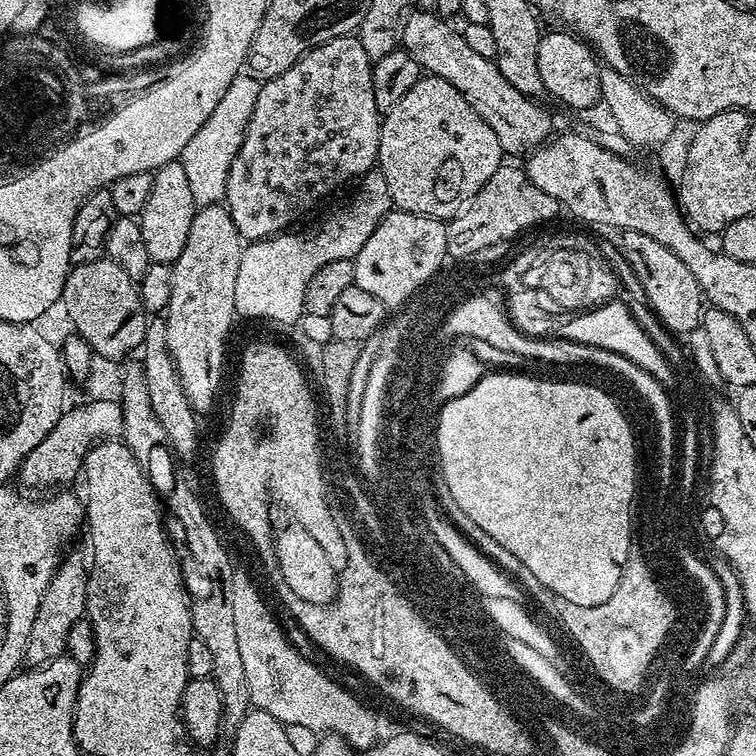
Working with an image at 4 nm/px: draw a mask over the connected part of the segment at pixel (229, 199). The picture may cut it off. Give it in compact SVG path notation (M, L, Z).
M349 34L311 48L297 58L290 70L261 83L254 114L250 114L240 149L234 162L230 162L224 191L228 213L234 226L238 226L241 241L280 235L335 188L351 185L377 167L382 114L374 102L373 63L362 50L359 35Z

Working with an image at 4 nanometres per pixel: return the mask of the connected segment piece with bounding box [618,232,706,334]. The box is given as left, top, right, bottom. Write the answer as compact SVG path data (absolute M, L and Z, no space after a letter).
M624 232L621 237L618 240L620 253L626 262L630 262L630 270L634 270L653 314L673 334L687 334L699 329L704 319L706 301L704 291L698 286L698 278L690 274L686 262L682 262L674 250L662 246L662 242L654 242L654 238L646 234Z

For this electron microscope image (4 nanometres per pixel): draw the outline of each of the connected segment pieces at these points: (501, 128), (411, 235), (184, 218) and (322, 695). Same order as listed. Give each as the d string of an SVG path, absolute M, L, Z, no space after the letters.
M432 10L414 13L402 27L403 48L420 63L427 75L441 76L462 94L462 98L466 98L466 102L470 102L470 110L494 130L501 153L523 157L524 148L532 150L543 145L553 132L552 120L538 105L540 103L520 90L514 90L514 86L502 78L502 70L498 70L496 61L474 54L474 49L466 46L463 31L456 29L455 32L448 24L451 23Z
M393 210L382 218L366 246L358 250L354 261L355 283L366 290L366 294L374 294L378 302L396 310L408 304L437 275L436 271L443 266L447 256L445 221Z
M179 159L171 160L155 169L152 178L150 198L146 198L146 206L142 206L138 217L142 242L146 242L146 254L151 263L172 265L186 247L186 238L190 235L190 222L194 222L198 205L194 193L190 190L186 170L182 170Z
M258 587L254 596L244 600L236 596L231 598L238 650L245 663L252 708L273 714L285 725L301 724L319 734L327 732L340 736L356 750L368 748L373 743L374 746L378 726L373 712L302 655L286 638L261 589Z

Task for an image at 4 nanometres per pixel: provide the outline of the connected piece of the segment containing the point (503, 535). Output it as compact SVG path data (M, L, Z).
M496 370L492 374L493 376L491 374L483 375L468 393L449 399L444 404L445 408L441 410L440 417L435 417L435 455L438 457L438 468L446 473L448 484L452 484L451 497L458 502L459 506L464 507L464 512L468 512L471 521L483 526L488 533L492 533L492 536L496 536L496 540L500 540L500 544L508 544L508 548L512 548L512 552L516 552L516 556L520 556L520 560L524 560L524 564L528 564L528 568L532 568L532 572L536 572L536 576L540 576L540 580L544 580L544 584L552 584L552 588L556 588L556 592L562 594L562 598L574 602L574 606L598 606L602 602L606 602L606 598L610 598L610 594L614 594L614 590L618 590L618 582L622 578L622 570L627 560L627 551L630 550L633 521L632 504L638 499L638 492L636 492L636 436L632 433L632 424L624 417L623 410L616 405L615 398L610 393L595 388L592 384L571 384L568 380L535 380L532 376L518 376L522 374L513 374L508 370Z

